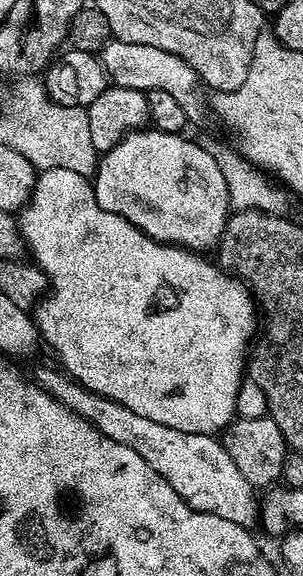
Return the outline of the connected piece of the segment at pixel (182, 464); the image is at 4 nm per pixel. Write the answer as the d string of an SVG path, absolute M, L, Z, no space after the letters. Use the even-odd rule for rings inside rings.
M56 367L38 370L34 380L41 389L58 399L58 403L102 431L102 435L114 439L114 443L122 443L138 451L138 455L142 455L142 459L146 459L146 463L150 463L150 467L154 467L154 471L158 471L158 475L162 475L162 479L166 479L166 483L170 483L170 487L174 487L174 491L178 491L178 495L193 509L202 509L210 515L219 515L222 519L230 519L230 523L245 527L257 524L257 490L243 477L242 471L234 467L234 459L230 459L223 444L215 436L174 431L174 427L154 423L154 419L146 419L142 415L134 415L130 407L113 401L111 397L91 393L80 382L73 381L67 373Z

